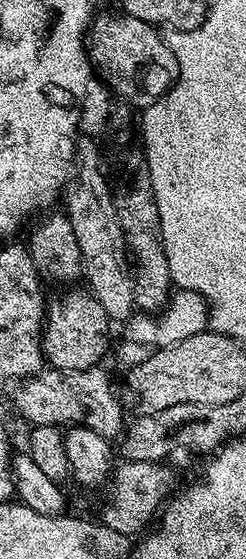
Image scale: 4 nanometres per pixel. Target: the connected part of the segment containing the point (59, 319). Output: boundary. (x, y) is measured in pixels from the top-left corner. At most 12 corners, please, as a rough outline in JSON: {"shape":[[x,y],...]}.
{"shape":[[89,292],[49,298],[45,362],[88,371],[110,347],[112,321]]}

